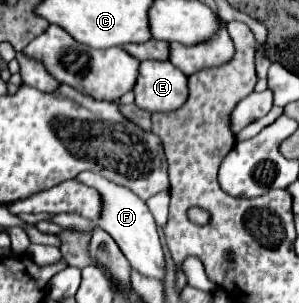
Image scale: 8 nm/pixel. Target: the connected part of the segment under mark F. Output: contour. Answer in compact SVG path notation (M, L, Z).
M81 172L75 176L75 180L87 184L87 186L93 186L101 192L103 214L97 224L113 236L113 240L119 244L121 252L129 260L131 268L137 270L139 274L143 274L145 278L155 278L155 280L163 282L165 280L165 252L163 252L163 246L159 240L157 224L155 224L153 214L149 212L147 204L139 196L135 196L129 188L113 184L97 172Z

